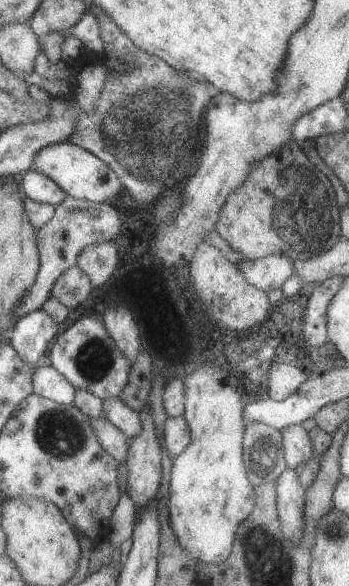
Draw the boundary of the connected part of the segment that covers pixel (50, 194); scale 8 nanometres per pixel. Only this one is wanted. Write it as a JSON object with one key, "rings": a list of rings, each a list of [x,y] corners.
{"rings":[[[34,170],[25,171],[22,177],[22,191],[26,198],[33,199],[39,204],[57,206],[67,193],[60,189],[51,179]]]}

